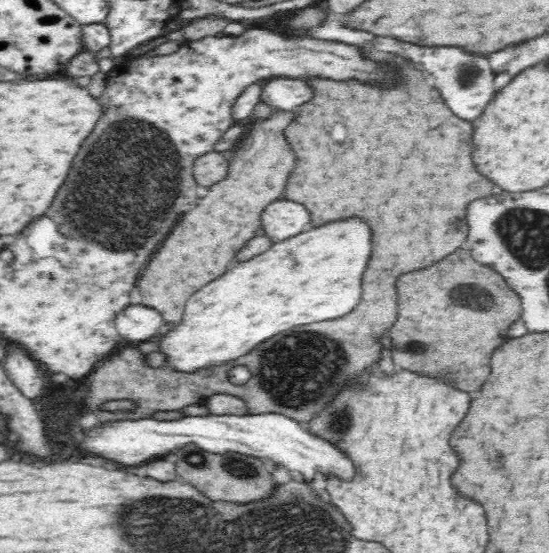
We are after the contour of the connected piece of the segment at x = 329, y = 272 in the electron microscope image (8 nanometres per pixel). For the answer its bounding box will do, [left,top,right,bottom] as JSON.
[157,217,373,371]

